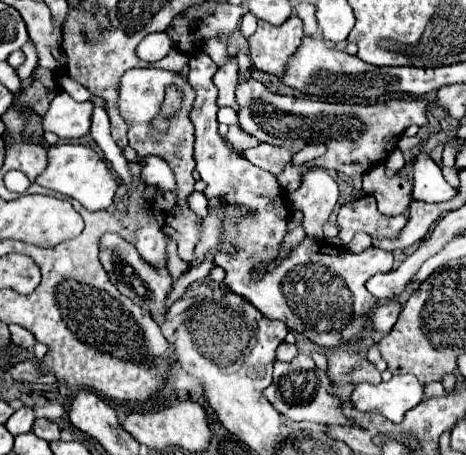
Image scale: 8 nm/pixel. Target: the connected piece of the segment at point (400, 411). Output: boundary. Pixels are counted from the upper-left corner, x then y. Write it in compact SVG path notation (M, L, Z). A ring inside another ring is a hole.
M394 375L380 385L358 383L350 401L360 411L378 409L392 423L400 423L406 411L424 401L424 383L414 375Z

